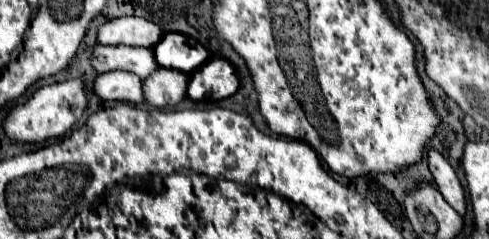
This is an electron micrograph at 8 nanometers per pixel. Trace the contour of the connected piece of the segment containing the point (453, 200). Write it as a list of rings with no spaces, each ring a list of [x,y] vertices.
[[[435,149],[429,151],[429,169],[439,185],[441,195],[445,197],[445,201],[459,213],[465,215],[467,211],[467,203],[465,203],[465,193],[463,187],[453,171],[453,167],[447,163],[447,159],[443,155],[439,155]]]

